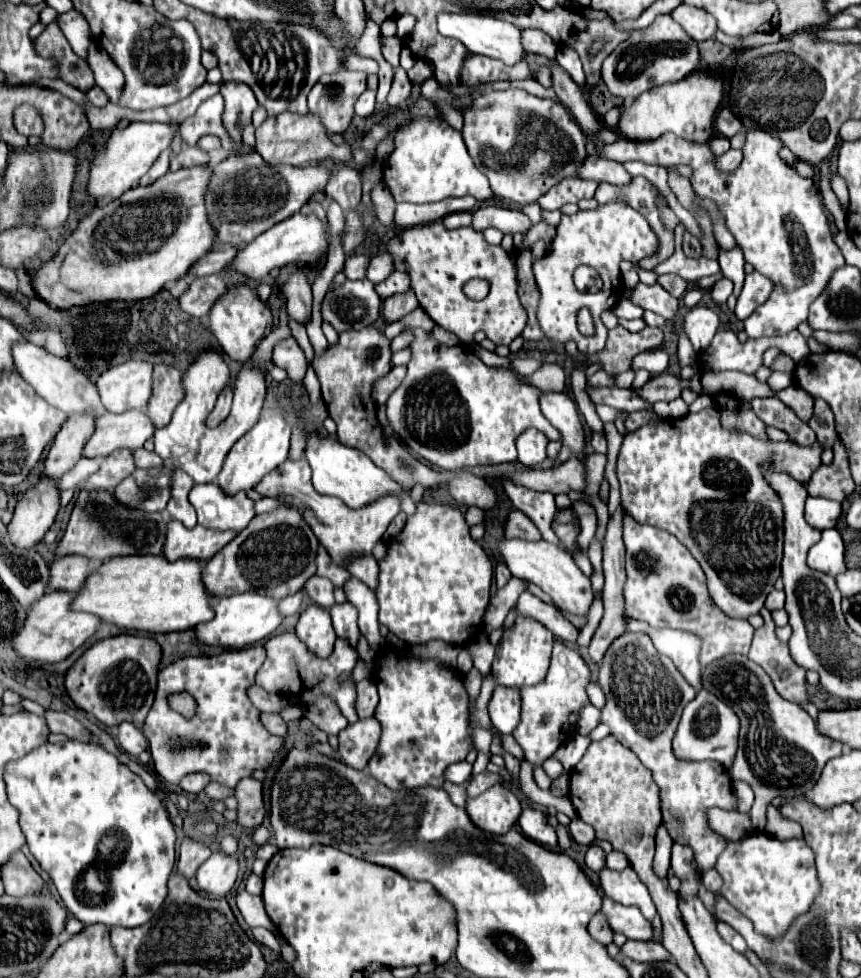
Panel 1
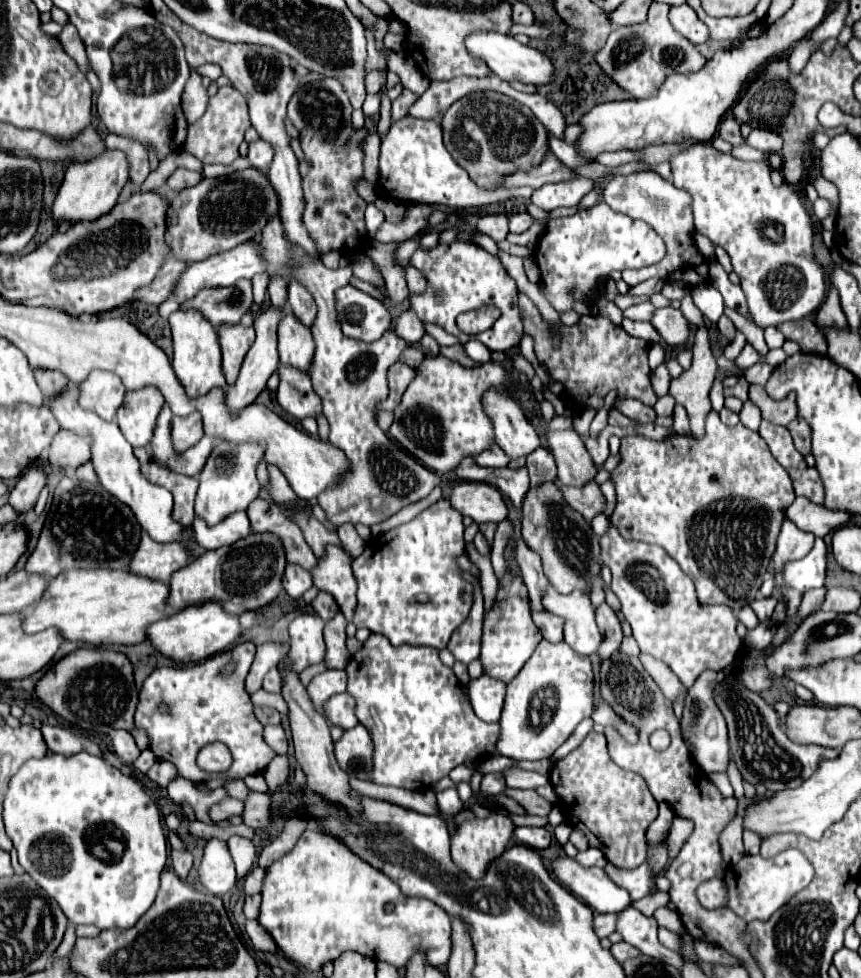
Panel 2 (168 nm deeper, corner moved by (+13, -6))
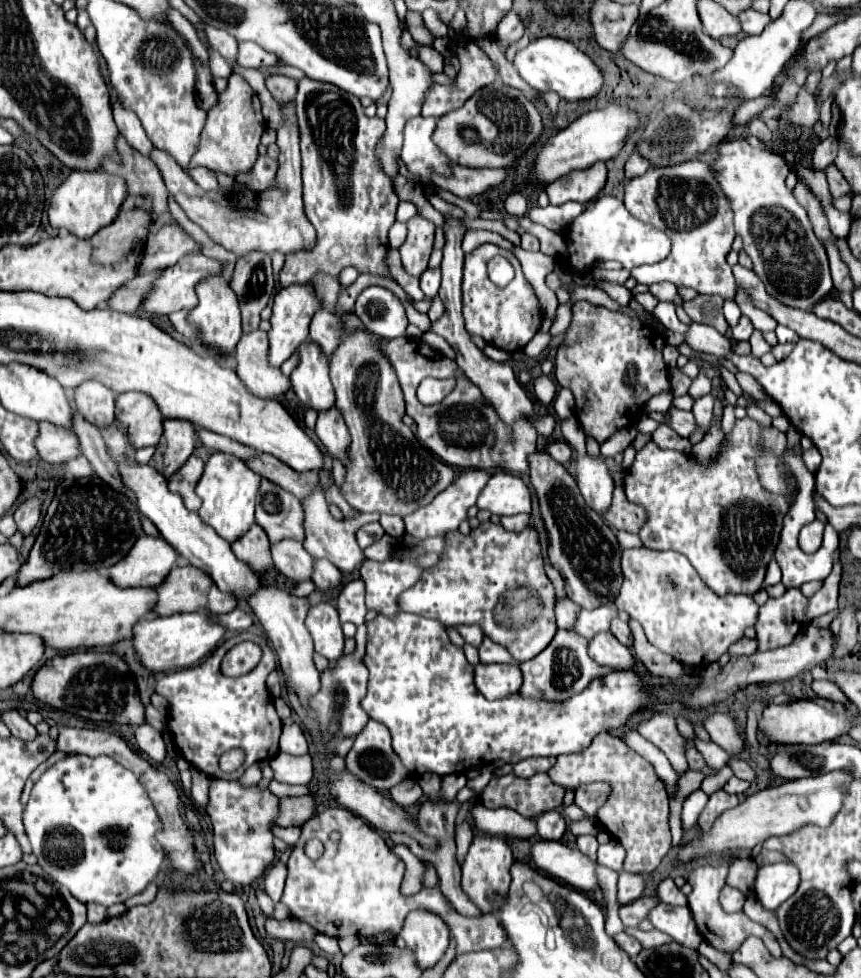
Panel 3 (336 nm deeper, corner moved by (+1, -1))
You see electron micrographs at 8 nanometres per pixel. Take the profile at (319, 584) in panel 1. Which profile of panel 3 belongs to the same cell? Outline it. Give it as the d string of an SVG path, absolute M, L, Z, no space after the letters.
M279 541L277 545L271 545L271 555L275 569L279 569L285 577L293 579L295 583L303 583L311 579L315 559L305 551L303 543Z

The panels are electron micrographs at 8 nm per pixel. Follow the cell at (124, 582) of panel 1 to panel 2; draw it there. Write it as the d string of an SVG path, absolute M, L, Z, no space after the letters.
M67 570L51 578L49 590L41 596L41 602L33 606L23 618L21 628L25 634L43 632L47 628L57 628L57 632L63 636L63 640L69 642L87 642L87 644L139 644L145 640L145 630L149 624L157 622L159 618L167 618L167 594L169 586L157 580L141 578L131 574L129 570Z

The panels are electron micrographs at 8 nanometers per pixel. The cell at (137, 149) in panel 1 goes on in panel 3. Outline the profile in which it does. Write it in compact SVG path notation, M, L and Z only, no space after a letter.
M71 171L71 175L63 181L63 185L55 191L49 205L49 223L57 229L67 229L73 235L87 239L93 237L99 229L113 223L119 213L123 199L127 197L127 183L119 175L103 175L103 173L87 173L87 171Z

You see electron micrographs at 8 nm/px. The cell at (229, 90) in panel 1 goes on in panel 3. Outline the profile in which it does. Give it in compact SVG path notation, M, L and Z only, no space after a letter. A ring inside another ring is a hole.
M233 73L229 77L227 89L219 93L219 101L213 109L207 111L207 123L201 131L201 141L197 153L191 157L189 167L209 167L211 171L223 171L233 177L235 171L251 169L257 159L257 147L261 133L265 131L265 119L261 115L261 105L257 101L257 93L251 89L251 85L239 75ZM237 95L239 97L233 97ZM235 99L235 101L233 101Z

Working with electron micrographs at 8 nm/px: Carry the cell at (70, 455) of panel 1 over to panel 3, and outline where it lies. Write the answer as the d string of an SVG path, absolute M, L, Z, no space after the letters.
M31 497L27 501L23 501L17 511L15 511L15 523L19 527L19 531L23 531L23 535L31 533L31 529L35 529L39 517L41 517L41 501L37 497Z

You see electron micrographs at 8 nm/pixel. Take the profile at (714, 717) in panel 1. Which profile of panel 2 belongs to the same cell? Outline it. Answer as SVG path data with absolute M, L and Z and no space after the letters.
M705 670L705 674L697 676L697 682L689 688L689 694L685 698L683 718L681 718L681 734L687 742L691 742L697 748L695 760L701 766L701 770L709 772L725 772L729 762L729 742L727 742L727 726L725 718L721 718L721 710L717 710L717 704L713 702L713 682L717 678L723 678L723 672Z

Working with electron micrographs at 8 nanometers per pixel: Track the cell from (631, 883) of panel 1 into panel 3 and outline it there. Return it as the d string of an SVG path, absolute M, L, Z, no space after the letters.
M539 841L531 849L531 859L541 871L579 891L589 893L601 887L597 879L597 863L579 849L571 849L559 841Z

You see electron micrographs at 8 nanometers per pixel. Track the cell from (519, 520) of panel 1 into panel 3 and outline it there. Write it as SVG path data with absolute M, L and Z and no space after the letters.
M569 597L555 599L555 617L559 629L569 629L569 625L573 625L573 621L577 619L577 613L579 613L579 605L575 605Z

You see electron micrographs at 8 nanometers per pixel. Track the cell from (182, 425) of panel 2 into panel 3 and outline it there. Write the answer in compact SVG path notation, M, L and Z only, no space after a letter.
M165 419L161 441L149 463L169 477L193 455L197 441L197 425L185 419Z

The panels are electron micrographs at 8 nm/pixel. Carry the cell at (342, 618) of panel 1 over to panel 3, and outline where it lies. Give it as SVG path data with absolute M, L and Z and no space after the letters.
M315 561L315 571L313 571L313 583L317 585L319 591L337 591L341 587L341 571L333 567L329 561Z

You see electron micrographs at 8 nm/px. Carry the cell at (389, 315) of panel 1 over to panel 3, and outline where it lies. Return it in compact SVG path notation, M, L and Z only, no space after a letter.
M415 215L413 219L407 221L407 227L409 227L407 239L399 247L401 263L409 275L421 277L421 273L427 269L429 255L433 249L435 225L431 221L427 221L425 217Z

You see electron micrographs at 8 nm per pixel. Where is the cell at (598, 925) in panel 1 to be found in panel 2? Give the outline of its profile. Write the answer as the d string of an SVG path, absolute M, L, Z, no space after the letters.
M597 914L595 916L595 934L599 938L605 938L609 934L615 932L615 926L617 926L617 914Z

